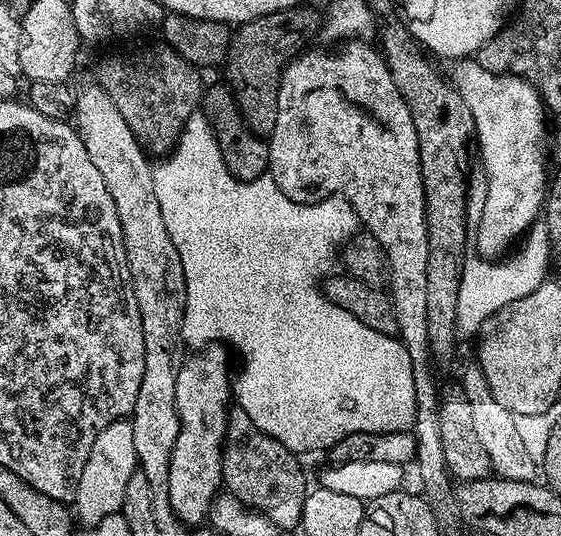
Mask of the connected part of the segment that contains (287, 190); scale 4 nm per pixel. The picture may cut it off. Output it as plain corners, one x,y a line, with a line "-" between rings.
347,41
338,49
327,49
331,51
307,51
304,50
298,57
292,58
287,66
283,68
279,77
279,96
277,97
277,125
273,125
273,133
269,137
267,148
269,149
269,174
272,181
293,201
298,203
319,203
322,199
338,197
349,201
349,205
355,211
360,224
365,228
366,234
383,246
387,252
387,273
389,276
389,294
391,304
395,310
395,316
399,322
398,338
403,348
409,353
409,359
413,365
413,385
415,386
415,457
414,462
419,463
419,479
423,482
422,490
426,498
432,504
439,505
443,498
452,494
453,480
447,473
445,465
445,449
441,449
441,421
439,420
439,400
441,398
441,387
435,384
431,376
431,363
433,356
431,346
427,344
427,318
425,317
425,304
427,304
426,269
429,265
429,237
427,236
427,202
423,192
423,174
419,164
419,142
417,141
417,129
413,129
413,117
409,113
409,105
405,105
405,97
393,85
393,77
387,68
387,62
383,60
382,54
370,47
367,41

